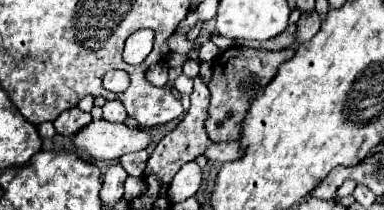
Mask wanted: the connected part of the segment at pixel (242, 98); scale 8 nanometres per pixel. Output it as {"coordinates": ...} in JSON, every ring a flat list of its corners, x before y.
{"coordinates":[[230,47,228,51,222,51,212,61,212,79,208,83,212,101,208,107,206,131,214,143,240,139,240,125,242,125,252,101,274,79,280,65,290,61,292,57,294,57,294,49,268,51,268,49,250,49,250,47]]}

